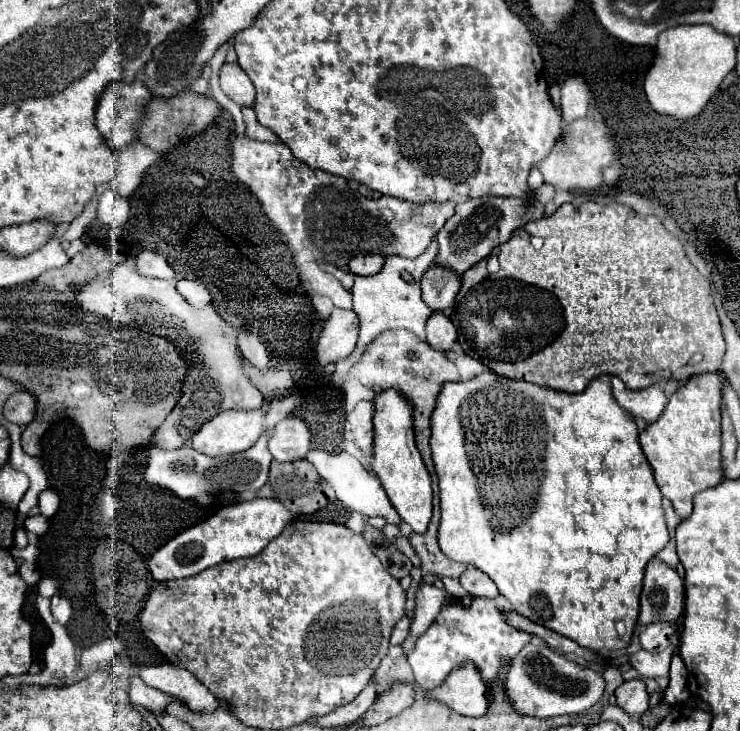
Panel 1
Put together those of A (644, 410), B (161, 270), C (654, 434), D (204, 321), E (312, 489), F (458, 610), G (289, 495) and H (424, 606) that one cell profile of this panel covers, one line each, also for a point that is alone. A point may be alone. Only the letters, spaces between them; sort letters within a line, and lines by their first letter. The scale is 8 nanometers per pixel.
A
B
C
D
E G
F
H

